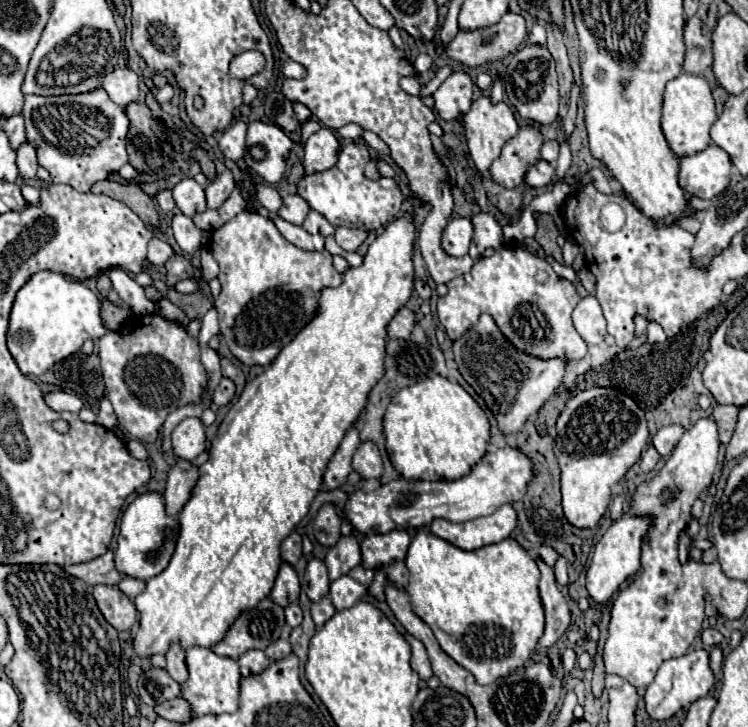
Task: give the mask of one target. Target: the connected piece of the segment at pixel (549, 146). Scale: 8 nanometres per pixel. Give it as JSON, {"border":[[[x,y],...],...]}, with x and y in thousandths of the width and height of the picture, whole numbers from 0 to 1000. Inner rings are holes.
{"border":[[[741,193],[738,195],[727,195],[727,201],[725,201],[725,220],[741,226],[743,217],[746,217],[746,195],[741,195]]]}

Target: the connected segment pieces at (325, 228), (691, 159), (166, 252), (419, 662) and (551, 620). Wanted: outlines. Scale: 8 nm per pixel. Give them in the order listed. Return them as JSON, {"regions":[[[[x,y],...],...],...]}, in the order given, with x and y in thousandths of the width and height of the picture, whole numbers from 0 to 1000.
{"regions":[[[[414,289],[414,292],[412,292],[412,300],[406,303],[404,314],[412,316],[414,322],[422,322],[422,319],[428,319],[430,325],[447,322],[447,311],[444,311],[430,294],[422,294],[422,289]]],[[[957,198],[944,206],[909,217],[909,256],[933,272],[955,272],[976,250],[979,223]]],[[[203,327],[201,336],[198,336],[198,358],[209,366],[217,366],[222,358],[227,358],[233,352],[233,344],[230,338],[217,330],[217,327]]],[[[543,872],[543,880],[551,889],[551,905],[548,905],[551,919],[561,927],[564,935],[572,935],[580,924],[578,924],[578,913],[575,913],[575,905],[572,905],[572,897],[570,897],[567,886],[561,880],[556,880],[553,875],[548,875],[548,872]]],[[[717,768],[717,773],[719,773],[719,781],[725,787],[719,812],[722,812],[725,834],[727,834],[727,842],[730,842],[730,867],[727,867],[727,875],[719,883],[719,891],[733,894],[757,869],[757,864],[762,858],[762,839],[759,839],[759,831],[757,831],[751,814],[743,806],[741,784],[733,781],[722,768]]]]}

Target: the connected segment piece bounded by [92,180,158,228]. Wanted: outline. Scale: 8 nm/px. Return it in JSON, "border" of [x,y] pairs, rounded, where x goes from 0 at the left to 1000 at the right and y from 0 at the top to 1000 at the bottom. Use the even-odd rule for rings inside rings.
{"border":[[[136,248],[136,250],[128,250],[123,256],[123,264],[126,267],[142,267],[142,270],[150,270],[155,275],[163,275],[195,308],[203,308],[206,314],[211,314],[211,292],[206,286],[206,278],[184,253],[179,253],[179,250],[160,253],[160,250],[150,250],[150,248]]]}

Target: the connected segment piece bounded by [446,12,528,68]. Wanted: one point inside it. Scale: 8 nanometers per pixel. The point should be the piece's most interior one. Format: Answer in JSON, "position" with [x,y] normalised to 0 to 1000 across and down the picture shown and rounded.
{"position":[630,66]}

